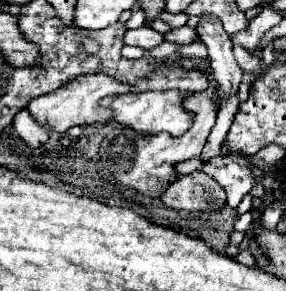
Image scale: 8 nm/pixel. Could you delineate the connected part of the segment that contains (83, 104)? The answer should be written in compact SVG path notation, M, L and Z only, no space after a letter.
M95 73L95 75L79 75L75 81L69 81L67 85L61 85L59 89L37 97L29 103L29 113L31 117L41 125L47 127L55 133L65 133L73 125L93 125L93 123L103 123L111 119L111 109L103 109L99 101L109 95L119 95L119 93L129 93L129 85L123 85L109 75Z

